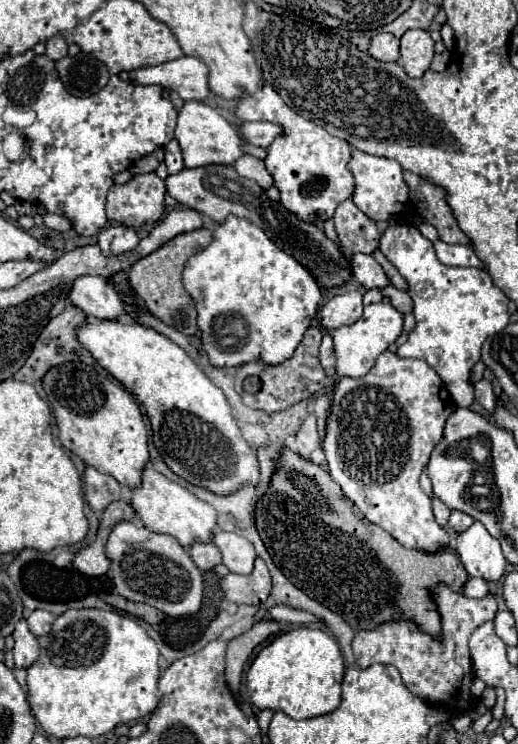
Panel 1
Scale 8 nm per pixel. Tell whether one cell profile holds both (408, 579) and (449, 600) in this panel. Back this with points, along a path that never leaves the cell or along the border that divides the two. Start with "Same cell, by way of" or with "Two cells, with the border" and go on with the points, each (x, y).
Two cells, with the border (441, 627), (440, 615), (437, 613), (435, 604), (431, 601), (429, 589), (437, 585), (437, 583), (443, 582), (451, 589), (460, 591)

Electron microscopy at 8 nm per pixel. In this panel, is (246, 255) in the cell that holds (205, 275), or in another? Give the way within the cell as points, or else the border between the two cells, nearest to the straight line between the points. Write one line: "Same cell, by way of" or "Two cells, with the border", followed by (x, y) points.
Same cell, by way of (206, 279), (221, 285)

